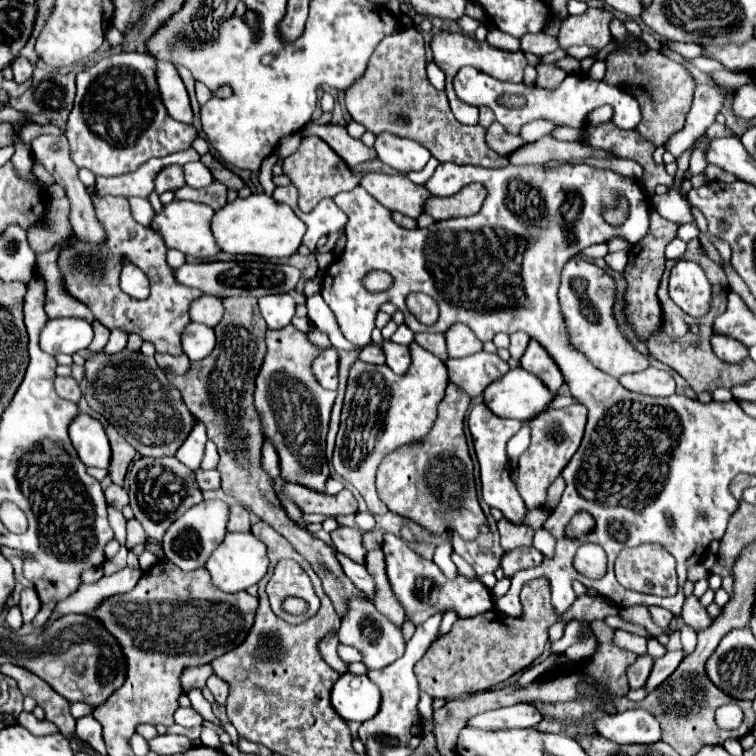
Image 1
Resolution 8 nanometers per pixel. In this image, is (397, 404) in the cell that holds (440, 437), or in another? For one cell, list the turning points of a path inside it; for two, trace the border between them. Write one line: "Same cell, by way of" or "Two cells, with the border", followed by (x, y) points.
Two cells, with the border (382, 461), (390, 453), (405, 448), (406, 445), (416, 444), (426, 439), (438, 420), (438, 409), (440, 403), (444, 400), (449, 384)

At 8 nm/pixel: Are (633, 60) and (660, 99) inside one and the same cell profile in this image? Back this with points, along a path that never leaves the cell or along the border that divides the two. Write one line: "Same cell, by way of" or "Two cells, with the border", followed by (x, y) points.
Same cell, by way of (649, 75)

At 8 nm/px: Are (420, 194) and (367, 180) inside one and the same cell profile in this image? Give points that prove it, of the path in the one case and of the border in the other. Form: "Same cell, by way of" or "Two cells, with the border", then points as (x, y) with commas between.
Same cell, by way of (390, 181)

